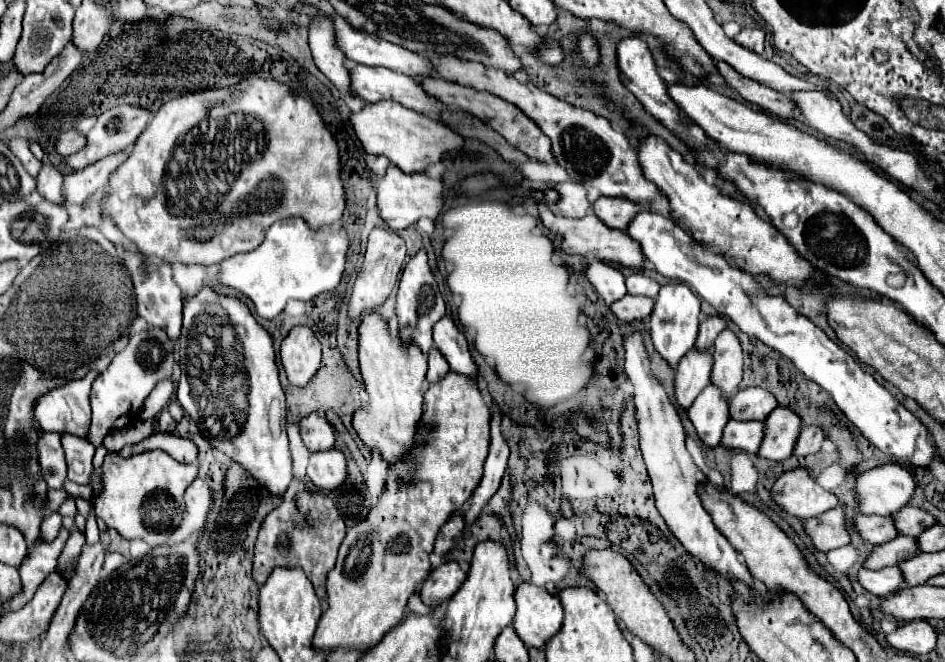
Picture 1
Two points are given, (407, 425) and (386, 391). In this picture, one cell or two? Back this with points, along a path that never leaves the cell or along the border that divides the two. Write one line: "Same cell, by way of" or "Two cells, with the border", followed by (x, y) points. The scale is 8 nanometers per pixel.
Same cell, by way of (395, 408)

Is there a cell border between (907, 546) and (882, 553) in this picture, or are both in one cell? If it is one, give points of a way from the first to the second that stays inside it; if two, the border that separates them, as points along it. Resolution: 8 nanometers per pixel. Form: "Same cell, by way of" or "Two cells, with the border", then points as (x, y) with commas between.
Same cell, by way of (894, 546)

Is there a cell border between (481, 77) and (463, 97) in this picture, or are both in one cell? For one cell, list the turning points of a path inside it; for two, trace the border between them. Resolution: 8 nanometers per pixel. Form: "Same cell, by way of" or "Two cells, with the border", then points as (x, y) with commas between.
Two cells, with the border (436, 75), (461, 86), (489, 92), (493, 96), (498, 96), (514, 104), (521, 112), (525, 113), (525, 116), (533, 120), (541, 130)

